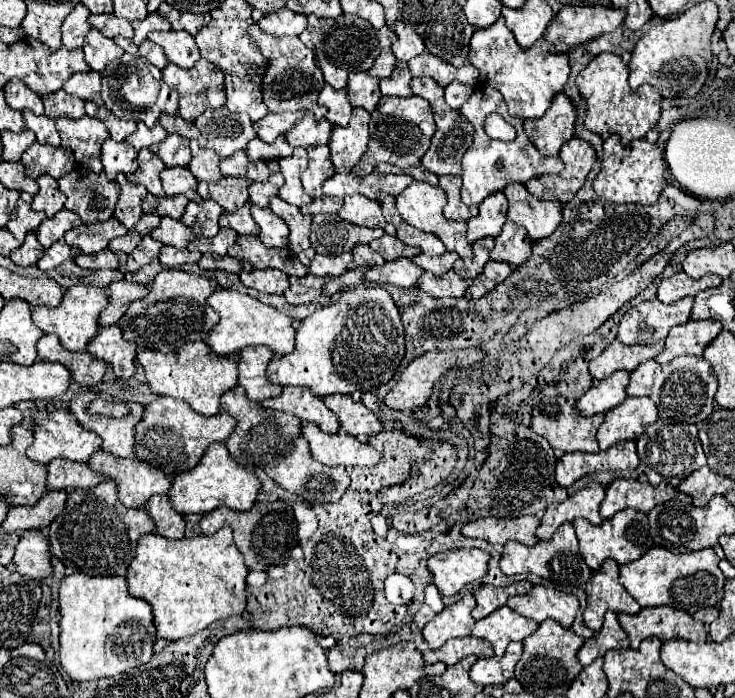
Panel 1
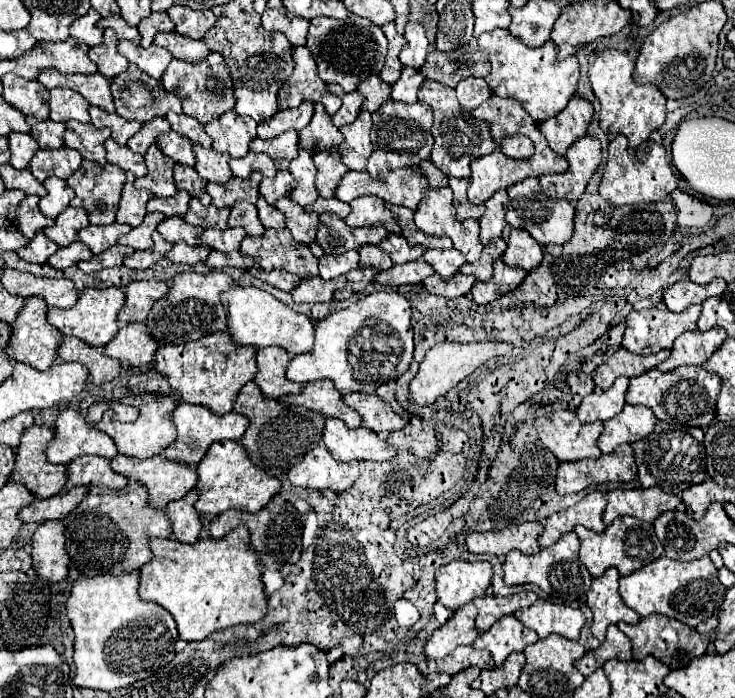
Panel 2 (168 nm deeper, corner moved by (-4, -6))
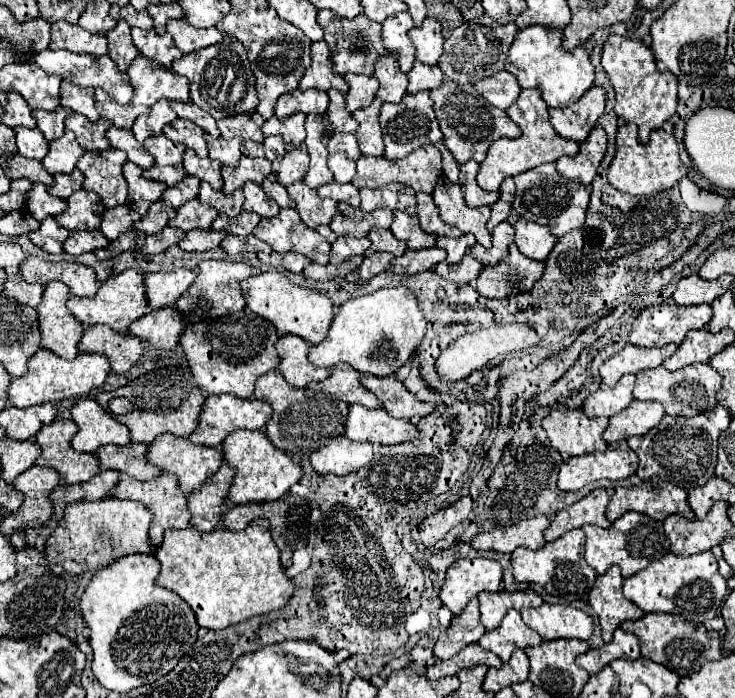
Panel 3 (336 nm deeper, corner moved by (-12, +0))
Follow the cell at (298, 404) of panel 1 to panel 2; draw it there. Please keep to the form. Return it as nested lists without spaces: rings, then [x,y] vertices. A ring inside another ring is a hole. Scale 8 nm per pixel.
[[[316,380],[310,382],[302,388],[300,394],[294,396],[284,396],[278,400],[280,404],[296,404],[296,406],[306,406],[308,410],[320,412],[326,418],[338,418],[348,424],[348,428],[358,428],[362,424],[362,418],[358,412],[348,408],[342,402],[340,392],[334,388],[330,380]]]

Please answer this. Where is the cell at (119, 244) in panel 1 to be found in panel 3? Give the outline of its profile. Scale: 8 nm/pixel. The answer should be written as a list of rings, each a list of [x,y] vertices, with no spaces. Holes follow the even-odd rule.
[[[158,200],[154,202],[148,212],[138,220],[134,222],[134,228],[136,230],[142,230],[146,234],[156,234],[160,232],[172,218],[176,218],[176,210],[168,204],[164,204],[164,200]]]

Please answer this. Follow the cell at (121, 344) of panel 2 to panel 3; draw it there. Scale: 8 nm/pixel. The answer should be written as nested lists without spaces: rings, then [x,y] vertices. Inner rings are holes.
[[[166,306],[132,322],[128,334],[138,336],[140,340],[150,342],[160,350],[172,350],[178,344],[184,326],[186,324],[184,318],[180,318],[180,312],[172,306]]]

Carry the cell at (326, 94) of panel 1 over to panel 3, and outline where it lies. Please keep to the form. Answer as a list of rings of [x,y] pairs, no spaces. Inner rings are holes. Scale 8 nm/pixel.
[[[346,74],[344,80],[350,84],[350,92],[346,94],[346,108],[350,112],[358,108],[366,108],[372,104],[378,82],[374,76],[362,76],[362,74]]]

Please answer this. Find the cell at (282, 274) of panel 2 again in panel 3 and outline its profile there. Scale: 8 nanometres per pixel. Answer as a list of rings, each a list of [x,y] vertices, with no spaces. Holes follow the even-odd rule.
[[[272,252],[272,254],[258,254],[260,262],[264,264],[274,264],[274,266],[280,266],[280,268],[286,268],[290,272],[302,272],[304,266],[308,264],[308,258],[304,254],[296,254],[296,252]]]

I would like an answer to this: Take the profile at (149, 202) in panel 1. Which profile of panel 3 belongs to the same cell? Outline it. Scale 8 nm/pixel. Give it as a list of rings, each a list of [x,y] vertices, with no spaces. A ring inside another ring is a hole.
[[[186,176],[182,182],[178,182],[176,186],[172,188],[166,188],[166,192],[162,194],[162,200],[166,204],[170,204],[172,208],[180,208],[184,202],[192,200],[198,196],[198,184],[200,180],[198,178],[192,178],[192,176]]]

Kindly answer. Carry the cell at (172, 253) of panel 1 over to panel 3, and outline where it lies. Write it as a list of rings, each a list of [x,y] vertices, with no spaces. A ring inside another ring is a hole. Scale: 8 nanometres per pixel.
[[[192,230],[186,232],[186,236],[180,240],[180,248],[188,250],[188,252],[204,252],[204,250],[212,250],[216,248],[222,238],[224,238],[224,230],[216,232],[216,230],[208,230],[208,232],[200,232],[200,230]]]

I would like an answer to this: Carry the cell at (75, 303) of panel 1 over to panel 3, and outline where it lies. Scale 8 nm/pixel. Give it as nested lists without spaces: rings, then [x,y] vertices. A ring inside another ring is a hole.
[[[128,268],[118,276],[108,278],[100,290],[96,292],[96,296],[92,298],[78,298],[72,296],[68,300],[68,308],[70,312],[86,326],[92,324],[106,324],[116,332],[124,332],[134,320],[138,320],[140,316],[148,314],[148,300],[146,300],[146,286],[144,286],[144,270],[136,270],[136,268]]]

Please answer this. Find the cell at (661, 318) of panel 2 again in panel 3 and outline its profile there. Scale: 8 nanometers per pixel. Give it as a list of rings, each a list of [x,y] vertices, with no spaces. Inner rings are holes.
[[[662,302],[658,306],[648,306],[644,308],[638,318],[632,324],[630,332],[630,342],[636,346],[646,346],[646,348],[658,348],[666,344],[680,344],[684,336],[690,330],[700,330],[712,320],[712,306],[678,306],[674,302]]]

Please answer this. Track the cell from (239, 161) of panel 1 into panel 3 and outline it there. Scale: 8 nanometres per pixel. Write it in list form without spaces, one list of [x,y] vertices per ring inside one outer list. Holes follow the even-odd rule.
[[[270,136],[270,138],[264,138],[262,142],[264,146],[264,156],[268,160],[280,160],[284,156],[284,140],[280,136]]]

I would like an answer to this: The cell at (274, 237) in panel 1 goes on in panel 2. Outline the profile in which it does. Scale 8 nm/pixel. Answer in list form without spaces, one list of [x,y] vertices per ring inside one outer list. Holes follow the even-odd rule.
[[[262,196],[258,198],[256,202],[256,208],[258,208],[258,218],[262,222],[262,226],[268,230],[268,228],[274,228],[278,232],[282,232],[286,228],[286,222],[284,222],[284,214],[280,210],[276,210],[274,206],[270,206]]]

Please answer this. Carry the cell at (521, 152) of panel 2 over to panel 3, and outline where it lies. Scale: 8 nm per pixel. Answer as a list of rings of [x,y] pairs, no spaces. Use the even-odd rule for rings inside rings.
[[[444,78],[442,86],[434,88],[430,96],[434,100],[434,112],[436,112],[440,130],[444,132],[444,144],[448,146],[448,150],[452,152],[458,164],[464,164],[468,160],[482,162],[494,140],[502,136],[508,136],[508,138],[520,136],[520,128],[512,124],[512,120],[508,120],[508,114],[492,106],[490,102],[484,102],[484,98],[474,90],[472,84],[458,86],[450,78]]]

